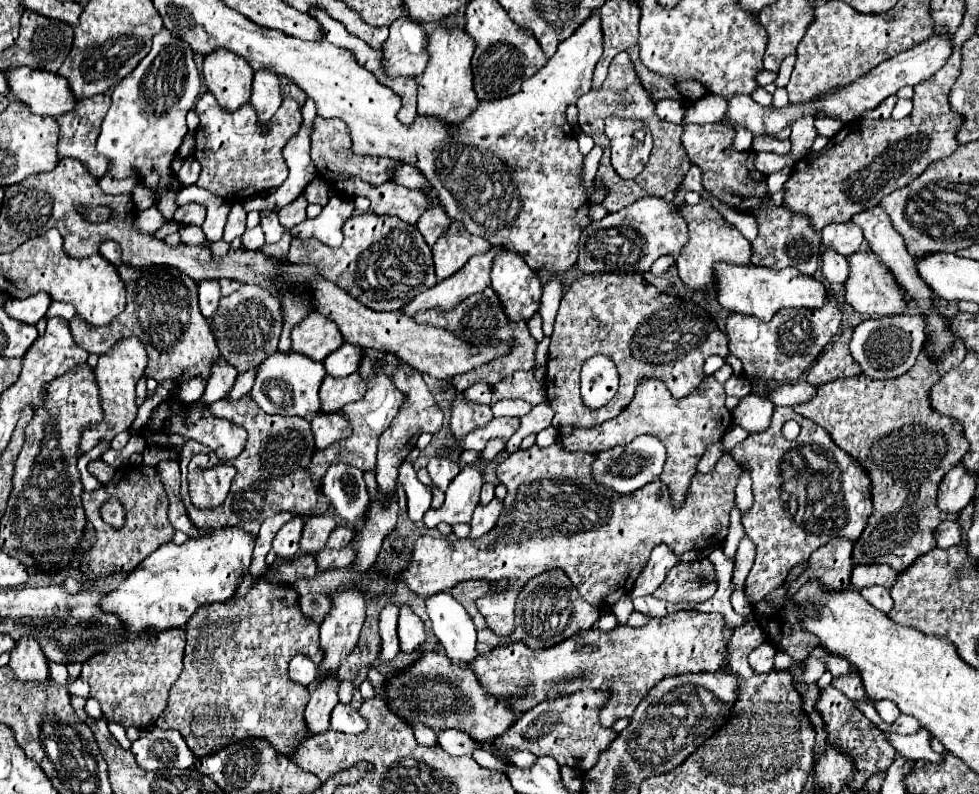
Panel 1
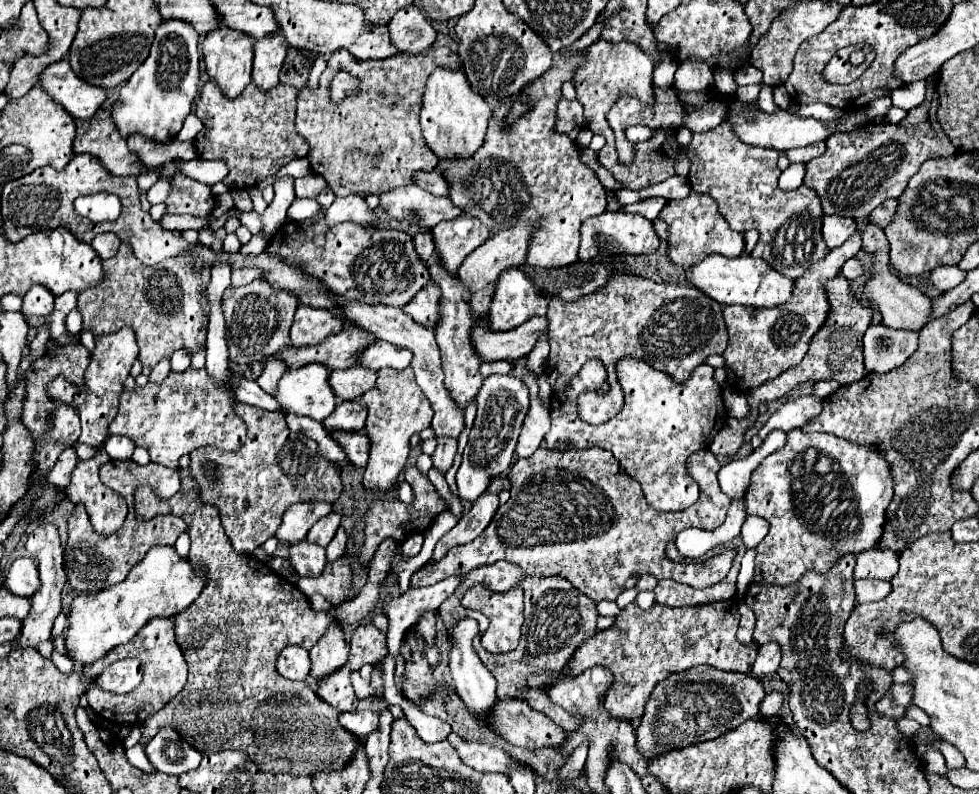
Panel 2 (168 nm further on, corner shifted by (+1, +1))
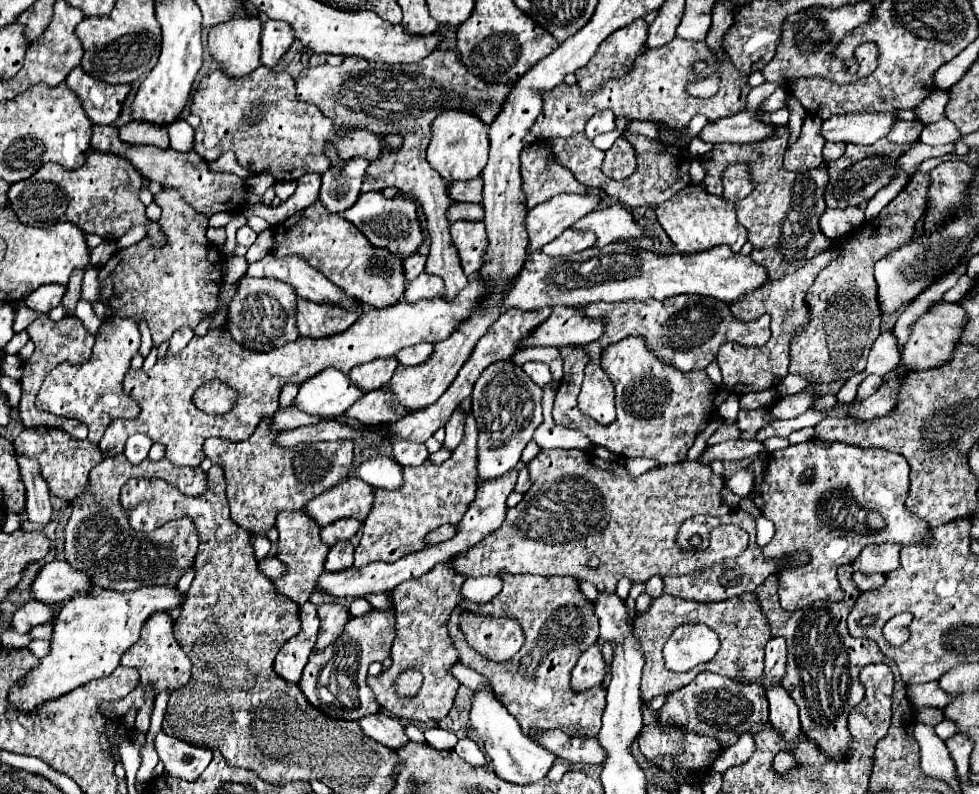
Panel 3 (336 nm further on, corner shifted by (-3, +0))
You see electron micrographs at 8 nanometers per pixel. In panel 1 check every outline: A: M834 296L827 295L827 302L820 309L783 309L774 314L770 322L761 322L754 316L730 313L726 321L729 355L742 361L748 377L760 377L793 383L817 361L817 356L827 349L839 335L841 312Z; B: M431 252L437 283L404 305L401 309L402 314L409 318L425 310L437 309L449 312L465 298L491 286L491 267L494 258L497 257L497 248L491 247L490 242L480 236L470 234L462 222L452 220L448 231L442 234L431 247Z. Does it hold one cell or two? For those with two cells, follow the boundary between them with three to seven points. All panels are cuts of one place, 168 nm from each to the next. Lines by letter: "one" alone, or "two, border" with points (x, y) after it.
A: one
B: two, border (491, 249), (484, 253), (473, 255), (456, 272), (446, 279), (437, 281)

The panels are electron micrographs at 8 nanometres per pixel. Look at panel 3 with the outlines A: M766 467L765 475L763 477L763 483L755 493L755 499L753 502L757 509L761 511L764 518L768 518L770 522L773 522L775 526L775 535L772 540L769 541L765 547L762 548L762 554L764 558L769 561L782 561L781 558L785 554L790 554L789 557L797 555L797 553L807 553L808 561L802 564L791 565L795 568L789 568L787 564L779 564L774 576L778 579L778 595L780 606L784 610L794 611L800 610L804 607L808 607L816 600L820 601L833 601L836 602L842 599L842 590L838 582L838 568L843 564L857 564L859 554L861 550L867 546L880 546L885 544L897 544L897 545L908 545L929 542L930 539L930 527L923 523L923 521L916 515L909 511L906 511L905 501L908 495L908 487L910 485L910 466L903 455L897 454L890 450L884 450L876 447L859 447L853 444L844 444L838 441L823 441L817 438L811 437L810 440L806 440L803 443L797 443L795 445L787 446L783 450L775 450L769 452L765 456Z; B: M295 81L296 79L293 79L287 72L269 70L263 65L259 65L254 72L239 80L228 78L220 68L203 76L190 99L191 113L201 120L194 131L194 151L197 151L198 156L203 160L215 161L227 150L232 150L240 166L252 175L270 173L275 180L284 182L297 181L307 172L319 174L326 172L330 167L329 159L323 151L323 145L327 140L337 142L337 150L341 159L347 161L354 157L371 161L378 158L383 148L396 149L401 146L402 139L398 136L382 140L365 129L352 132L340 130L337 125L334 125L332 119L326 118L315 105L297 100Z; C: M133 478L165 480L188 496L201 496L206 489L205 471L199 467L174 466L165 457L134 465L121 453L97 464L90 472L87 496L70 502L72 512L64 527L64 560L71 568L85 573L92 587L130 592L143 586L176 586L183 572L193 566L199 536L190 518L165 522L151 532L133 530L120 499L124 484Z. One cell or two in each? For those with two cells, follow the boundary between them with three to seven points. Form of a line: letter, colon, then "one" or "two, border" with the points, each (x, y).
A: one
B: one
C: one

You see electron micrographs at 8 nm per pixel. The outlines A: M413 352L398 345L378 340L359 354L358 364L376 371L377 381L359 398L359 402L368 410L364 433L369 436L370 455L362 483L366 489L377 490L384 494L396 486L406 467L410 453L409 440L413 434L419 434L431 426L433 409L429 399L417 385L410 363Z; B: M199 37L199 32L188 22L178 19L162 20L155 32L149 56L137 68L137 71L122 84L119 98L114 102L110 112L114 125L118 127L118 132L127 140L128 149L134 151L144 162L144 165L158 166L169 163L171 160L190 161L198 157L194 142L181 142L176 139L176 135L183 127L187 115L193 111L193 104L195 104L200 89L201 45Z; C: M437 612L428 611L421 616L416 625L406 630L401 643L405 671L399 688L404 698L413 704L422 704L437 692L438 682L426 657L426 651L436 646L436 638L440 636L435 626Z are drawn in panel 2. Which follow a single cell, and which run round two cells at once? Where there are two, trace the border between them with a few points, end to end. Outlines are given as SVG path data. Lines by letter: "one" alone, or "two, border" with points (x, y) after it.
A: two, border (409, 365), (400, 370), (384, 367), (376, 372)
B: two, border (175, 138), (171, 138), (167, 142), (159, 142), (142, 134), (134, 133), (125, 139)
C: one

